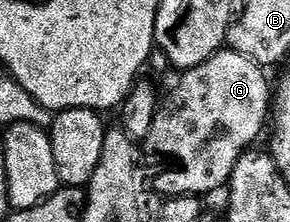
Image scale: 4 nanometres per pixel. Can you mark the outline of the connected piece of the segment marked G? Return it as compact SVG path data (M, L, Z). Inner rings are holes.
M227 47L180 76L183 78L176 83L175 90L167 98L162 98L152 127L149 128L148 137L141 145L142 156L153 174L149 184L156 194L164 198L204 195L203 193L211 193L214 189L222 190L230 182L237 159L258 142L255 140L262 133L264 136L265 126L269 121L273 89L272 86L267 86L267 77L263 73L266 73L264 66L259 65L253 58L247 58Z

